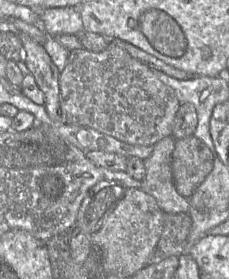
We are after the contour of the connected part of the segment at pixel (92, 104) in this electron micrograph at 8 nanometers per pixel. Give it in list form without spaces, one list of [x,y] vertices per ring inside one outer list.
[[[114,41],[102,52],[92,52],[85,48],[69,52],[68,61],[60,74],[60,105],[70,125],[92,128],[112,136],[122,142],[150,146],[171,136],[174,119],[180,102],[172,88],[164,84],[146,64],[129,55]]]

